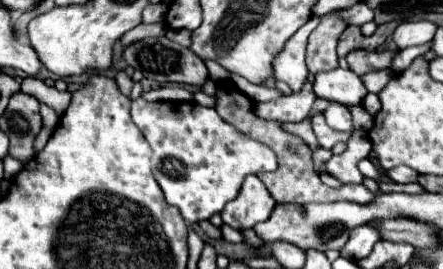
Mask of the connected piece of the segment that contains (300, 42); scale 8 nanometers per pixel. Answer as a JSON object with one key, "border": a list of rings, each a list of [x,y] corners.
{"border":[[[311,17],[311,21],[307,21],[285,45],[285,49],[275,57],[273,67],[275,67],[275,79],[285,81],[291,91],[301,91],[301,87],[305,85],[309,71],[307,71],[307,63],[305,63],[305,49],[307,49],[307,37],[311,35],[311,31],[317,27],[319,17]]]}

